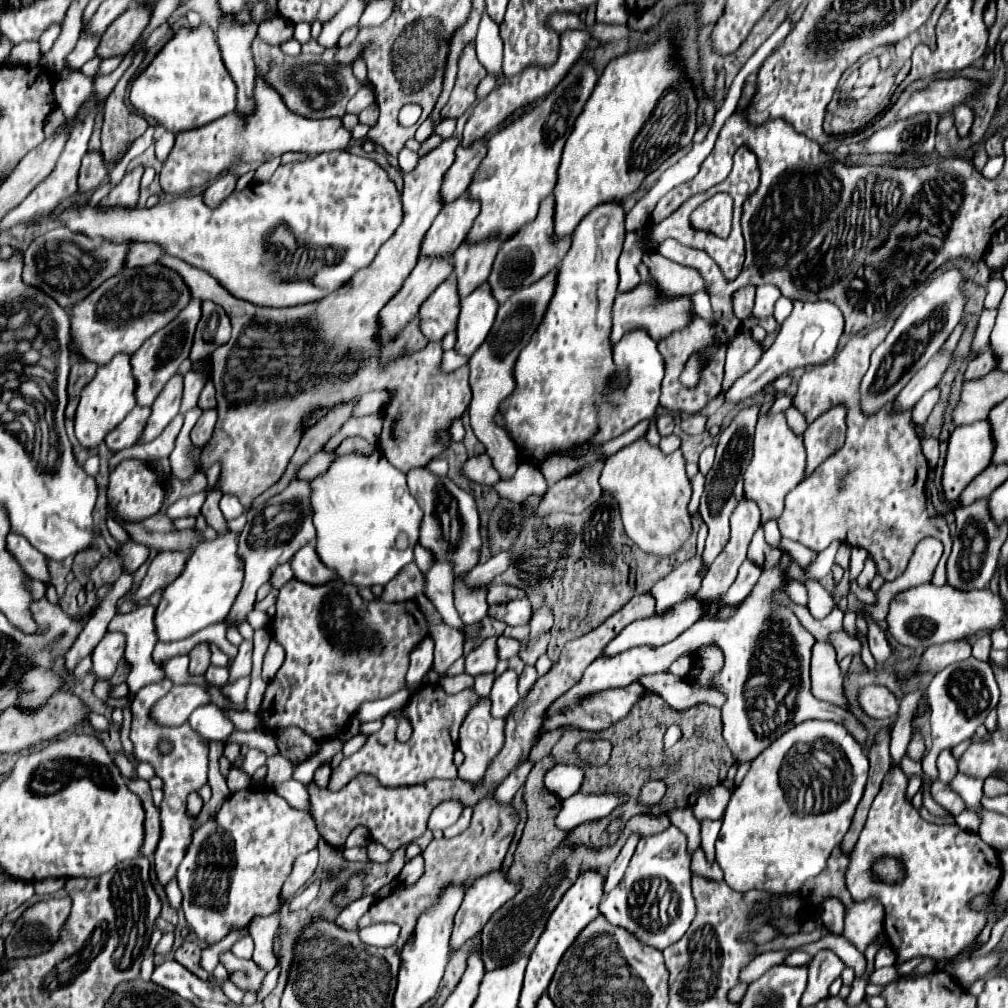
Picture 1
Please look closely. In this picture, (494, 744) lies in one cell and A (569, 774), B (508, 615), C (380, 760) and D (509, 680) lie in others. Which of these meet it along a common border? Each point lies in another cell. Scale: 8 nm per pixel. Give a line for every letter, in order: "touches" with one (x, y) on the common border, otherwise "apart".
A: apart
B: apart
C: touches (463, 722)
D: touches (491, 712)

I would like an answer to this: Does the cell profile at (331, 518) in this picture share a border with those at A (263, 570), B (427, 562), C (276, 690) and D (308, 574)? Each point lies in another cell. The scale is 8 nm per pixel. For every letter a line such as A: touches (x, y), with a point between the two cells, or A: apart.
A: touches (312, 511)
B: touches (413, 550)
C: touches (348, 582)
D: touches (322, 561)

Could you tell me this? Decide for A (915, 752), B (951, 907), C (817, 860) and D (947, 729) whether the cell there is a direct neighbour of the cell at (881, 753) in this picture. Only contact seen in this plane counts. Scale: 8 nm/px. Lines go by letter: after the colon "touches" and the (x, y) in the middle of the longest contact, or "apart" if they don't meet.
A: apart
B: touches (869, 810)
C: touches (860, 799)
D: apart

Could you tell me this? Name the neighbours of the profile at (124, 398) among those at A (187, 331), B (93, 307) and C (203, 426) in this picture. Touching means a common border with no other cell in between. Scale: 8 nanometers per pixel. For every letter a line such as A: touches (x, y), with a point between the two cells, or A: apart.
A: touches (134, 381)
B: touches (114, 357)
C: apart

